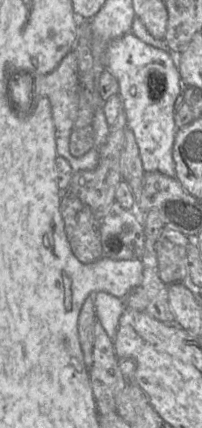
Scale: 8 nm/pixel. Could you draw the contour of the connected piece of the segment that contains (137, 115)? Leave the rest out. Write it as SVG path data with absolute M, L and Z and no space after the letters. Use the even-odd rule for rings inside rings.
M129 32L125 35L123 35L122 37L110 42L106 47L104 55L105 55L105 69L109 70L118 80L119 96L122 99L122 107L123 107L125 114L126 114L126 117L127 117L127 127L129 127L134 133L136 142L139 147L140 157L142 160L142 165L143 165L144 171L145 172L158 171L166 176L176 177L175 163L174 163L174 159L173 159L173 145L174 145L174 140L175 140L175 136L176 136L178 128L176 127L175 120L174 120L174 113L175 113L174 105L175 105L175 102L176 102L176 99L178 98L178 96L180 96L183 93L184 85L182 83L179 69L178 69L177 65L175 64L173 58L171 57L171 55L168 51L164 51L162 49L156 48L152 45L149 45L149 44L143 42L136 35L134 35L132 32ZM160 83L162 84L161 93L158 96L157 95L154 96L153 86L154 86L154 91L155 91L155 86Z

